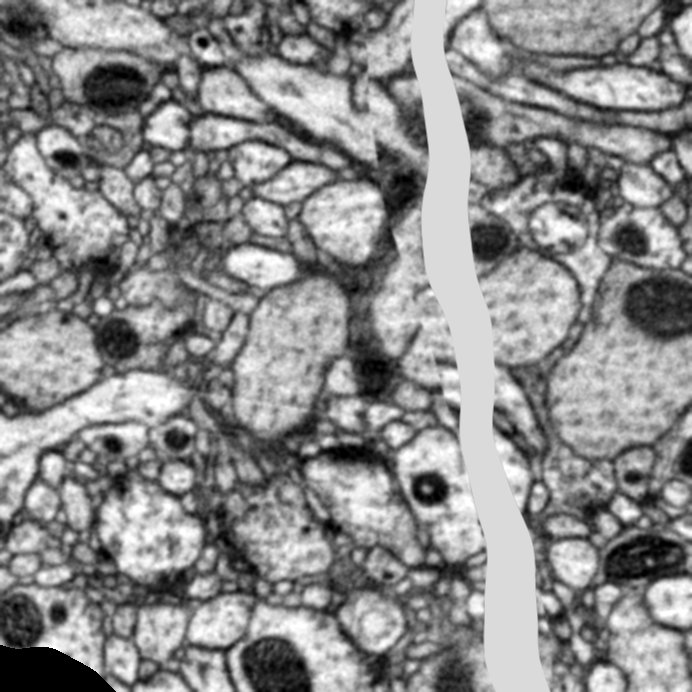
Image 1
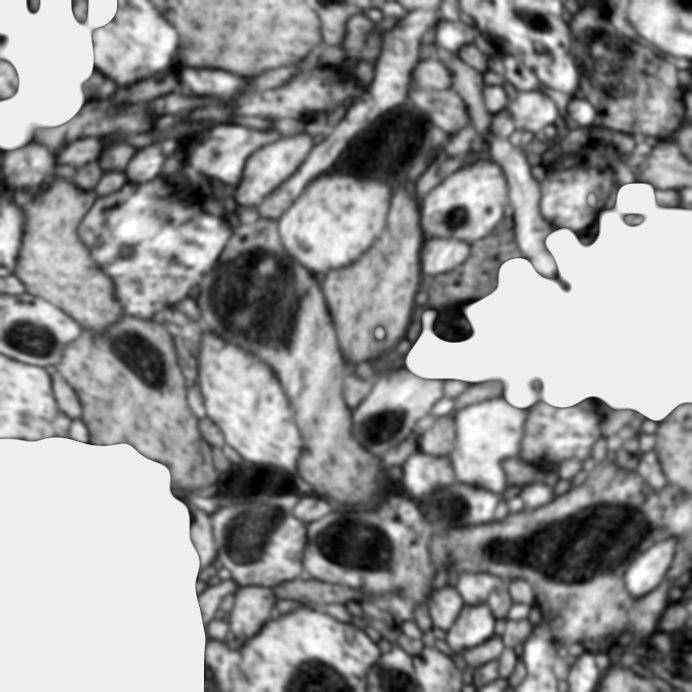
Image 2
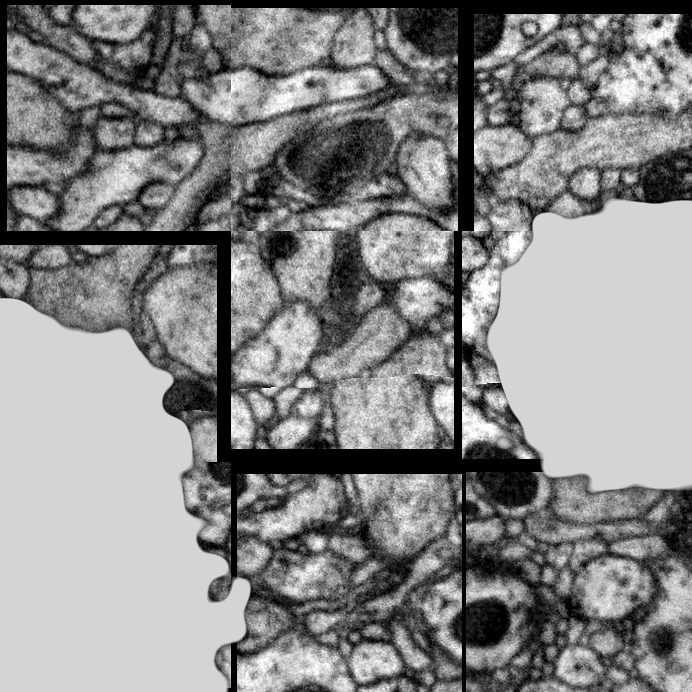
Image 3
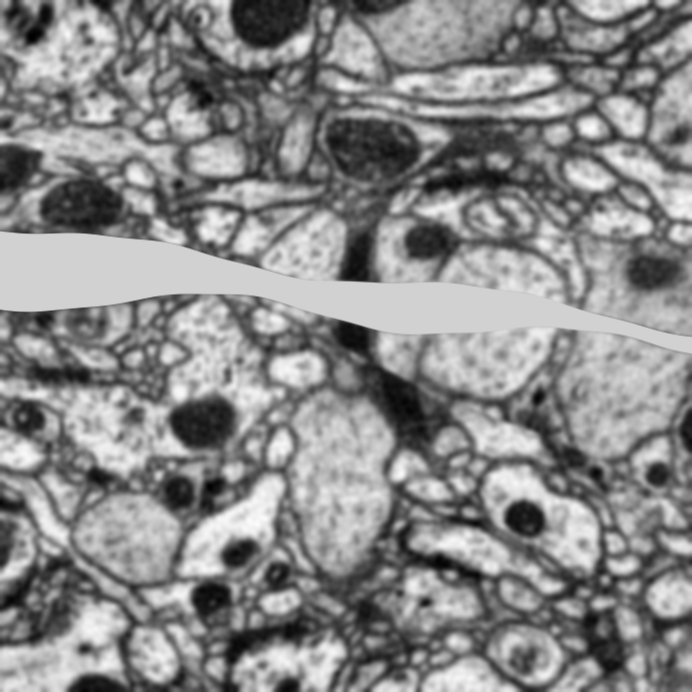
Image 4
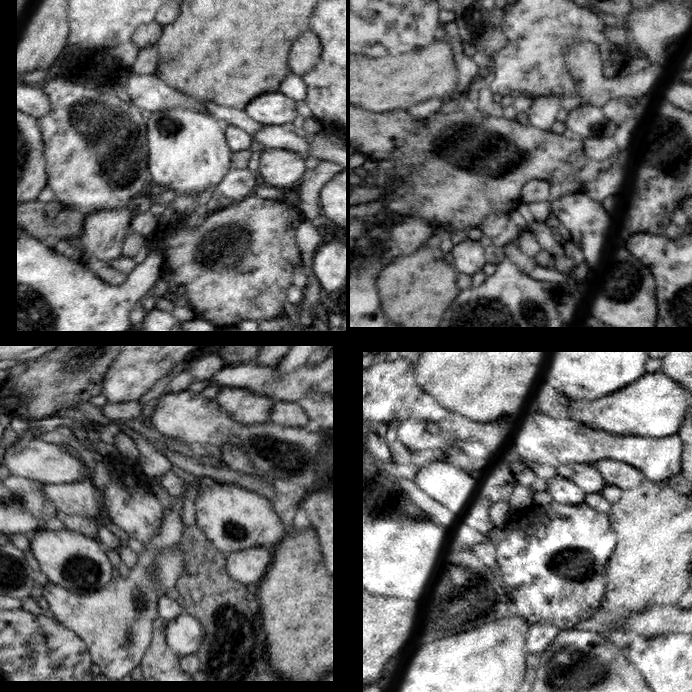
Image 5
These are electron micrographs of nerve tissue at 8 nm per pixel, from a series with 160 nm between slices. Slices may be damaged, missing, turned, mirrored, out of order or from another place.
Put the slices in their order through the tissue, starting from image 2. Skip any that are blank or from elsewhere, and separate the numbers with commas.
2, 5, 1, 4, 3

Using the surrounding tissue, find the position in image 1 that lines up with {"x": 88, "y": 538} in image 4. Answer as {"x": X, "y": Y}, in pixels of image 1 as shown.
{"x": 13, "y": 358}

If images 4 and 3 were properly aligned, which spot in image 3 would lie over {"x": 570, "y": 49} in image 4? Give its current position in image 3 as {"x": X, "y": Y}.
{"x": 162, "y": 66}

